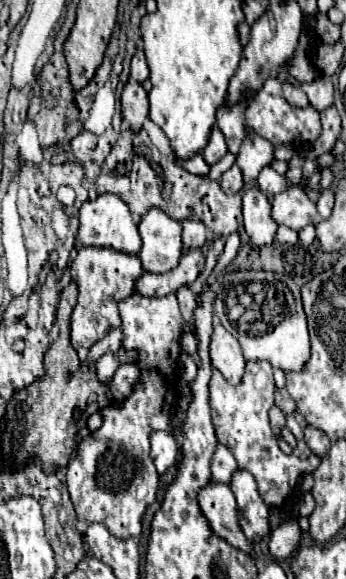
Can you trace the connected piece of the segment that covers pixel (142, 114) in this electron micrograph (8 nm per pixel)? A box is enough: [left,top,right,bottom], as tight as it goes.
[122,81,148,131]

